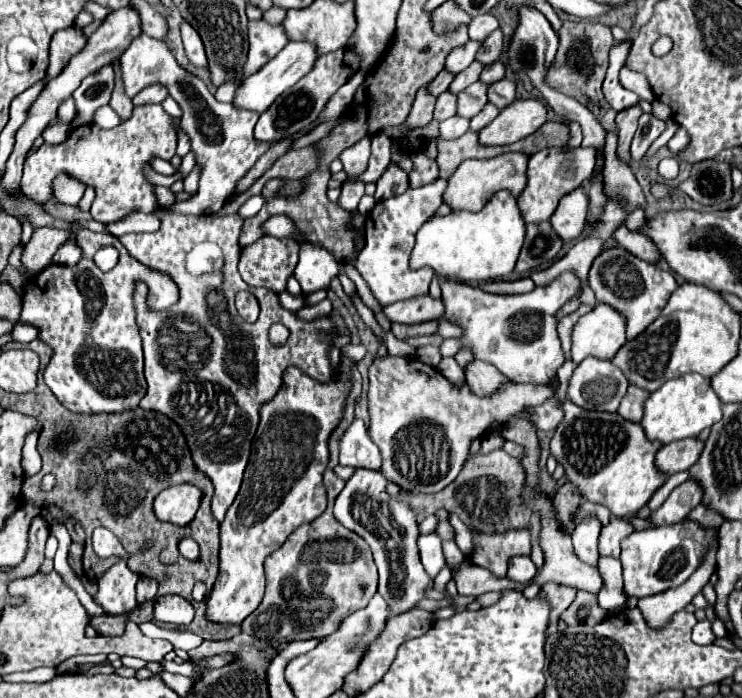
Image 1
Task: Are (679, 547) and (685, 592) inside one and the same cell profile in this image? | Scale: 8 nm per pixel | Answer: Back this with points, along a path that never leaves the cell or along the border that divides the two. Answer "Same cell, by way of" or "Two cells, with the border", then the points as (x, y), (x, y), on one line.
Two cells, with the border (638, 599), (659, 595), (669, 588), (679, 587), (681, 584), (686, 583), (694, 575), (695, 570), (703, 563), (704, 557), (715, 547)

